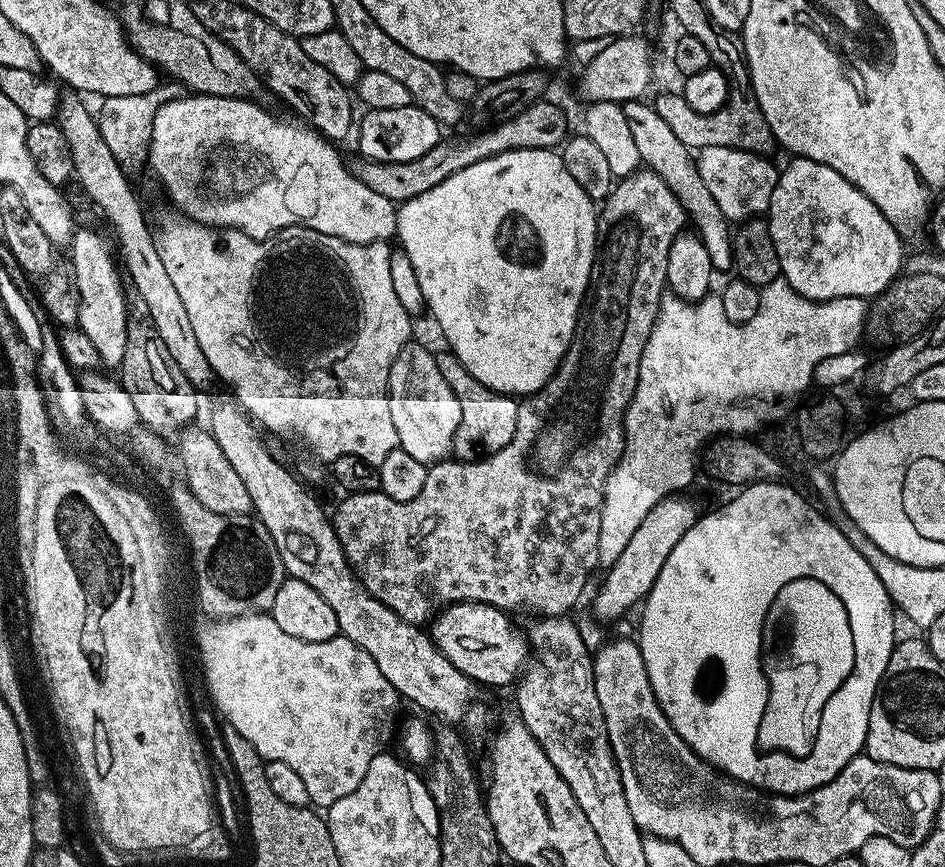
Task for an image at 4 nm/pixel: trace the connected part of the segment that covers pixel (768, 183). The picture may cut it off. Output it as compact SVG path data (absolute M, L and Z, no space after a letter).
M708 146L697 153L696 161L710 196L730 222L743 222L767 213L780 173L779 167L770 162L771 159L740 149Z

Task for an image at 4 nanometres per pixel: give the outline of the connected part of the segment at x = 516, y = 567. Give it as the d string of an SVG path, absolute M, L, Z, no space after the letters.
M591 264L590 282L588 283L587 300L580 310L580 320L576 323L576 337L564 360L556 368L554 375L548 379L538 392L525 396L519 401L518 422L514 430L514 438L502 450L471 462L461 462L448 458L439 467L429 467L426 482L422 490L418 490L418 498L410 498L410 502L402 502L404 506L404 580L428 580L432 584L432 592L436 596L444 596L444 606L474 602L489 604L495 608L503 608L509 614L515 612L537 612L537 617L564 616L580 600L592 571L598 568L598 530L602 522L602 502L608 475L614 470L624 450L624 415L632 402L635 388L638 386L639 363L642 350L646 346L650 326L655 316L649 311L652 304L638 304L634 294L640 294L636 288L640 268L596 268Z

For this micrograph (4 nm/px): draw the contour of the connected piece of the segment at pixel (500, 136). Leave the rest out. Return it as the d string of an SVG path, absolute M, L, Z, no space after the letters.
M541 98L532 104L522 114L510 118L501 124L494 124L491 128L481 128L473 131L472 137L452 136L442 138L426 154L414 158L410 162L402 162L398 158L392 160L356 160L351 161L350 167L354 175L370 190L382 194L382 198L393 202L400 200L416 200L419 196L427 197L446 178L455 172L466 170L466 166L474 166L474 162L482 162L491 156L497 156L510 150L519 148L550 148L559 149L560 143L568 136L568 120L564 112L556 104L547 104L547 99Z

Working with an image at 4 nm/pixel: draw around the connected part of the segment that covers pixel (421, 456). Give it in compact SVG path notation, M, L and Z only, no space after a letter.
M415 342L404 345L398 358L391 364L388 379L390 418L398 433L400 448L412 458L427 464L445 459L452 451L453 438L462 420L461 403L450 390L449 383L437 368L432 350Z

